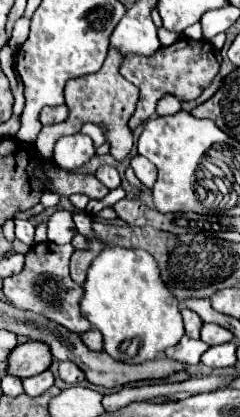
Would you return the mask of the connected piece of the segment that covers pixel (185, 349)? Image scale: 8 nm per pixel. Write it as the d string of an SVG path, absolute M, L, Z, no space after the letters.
M182 337L182 341L174 347L170 347L164 355L168 359L174 359L174 361L180 361L180 363L188 363L188 365L198 365L200 363L200 357L202 353L208 349L208 345L204 345L202 341L194 341L190 337Z

